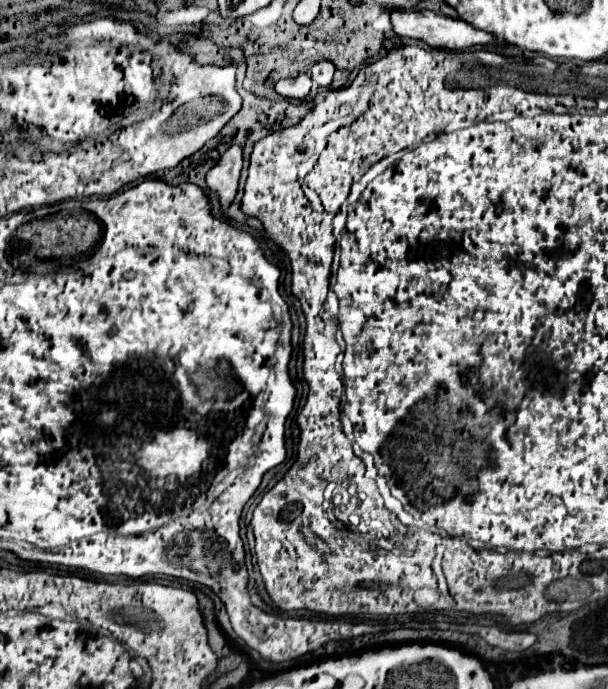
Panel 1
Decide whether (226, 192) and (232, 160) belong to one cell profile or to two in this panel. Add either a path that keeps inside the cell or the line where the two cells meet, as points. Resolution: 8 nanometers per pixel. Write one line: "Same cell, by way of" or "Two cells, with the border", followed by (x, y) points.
Same cell, by way of (224, 177)

